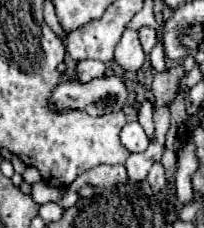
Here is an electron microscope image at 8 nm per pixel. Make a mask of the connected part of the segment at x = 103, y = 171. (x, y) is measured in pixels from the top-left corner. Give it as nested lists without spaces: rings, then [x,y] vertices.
[[[98,165],[76,177],[72,185],[66,187],[66,191],[80,191],[84,185],[94,185],[94,187],[112,187],[118,183],[126,183],[126,167],[124,165]]]

